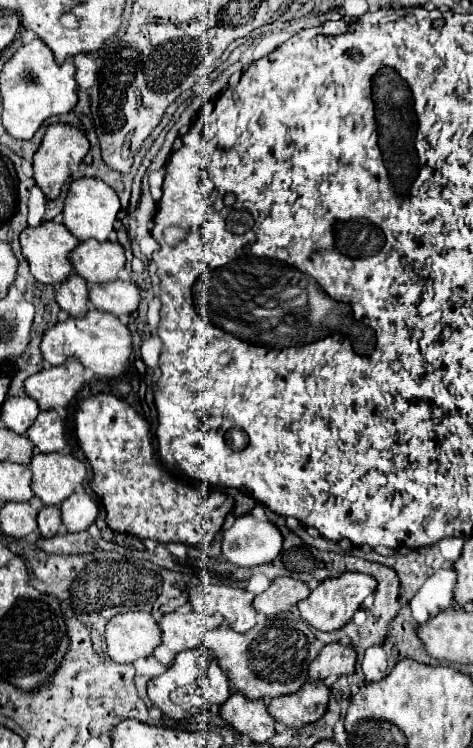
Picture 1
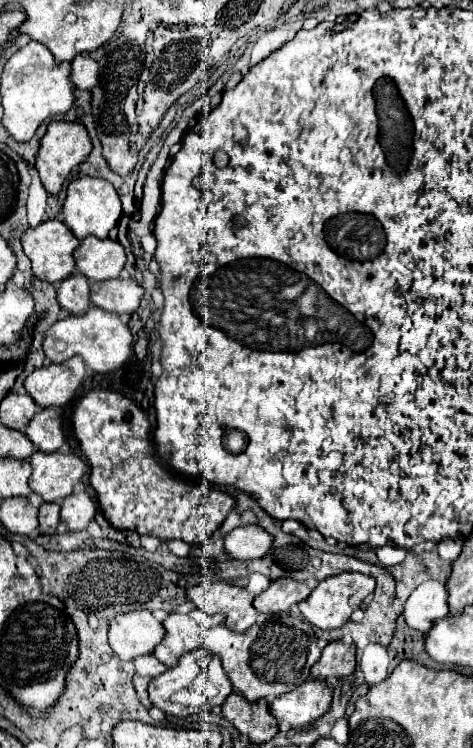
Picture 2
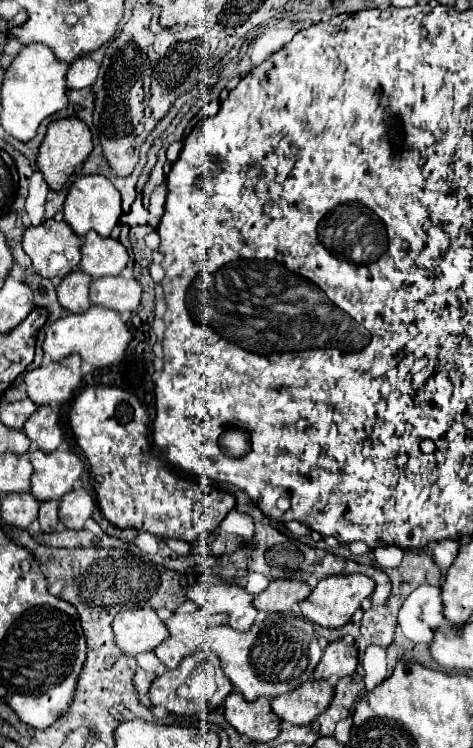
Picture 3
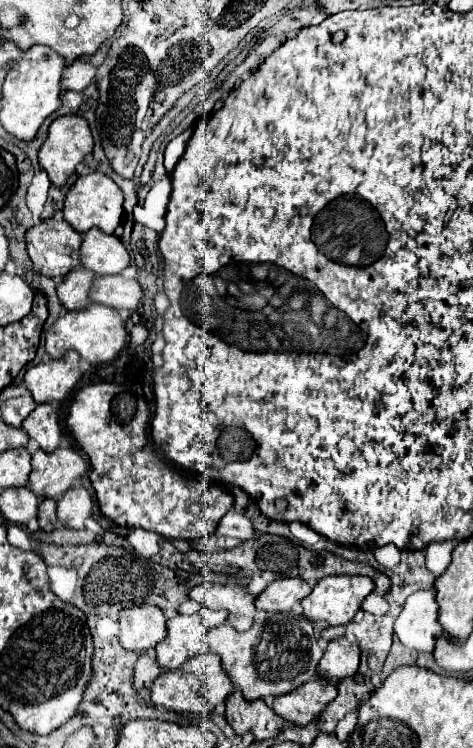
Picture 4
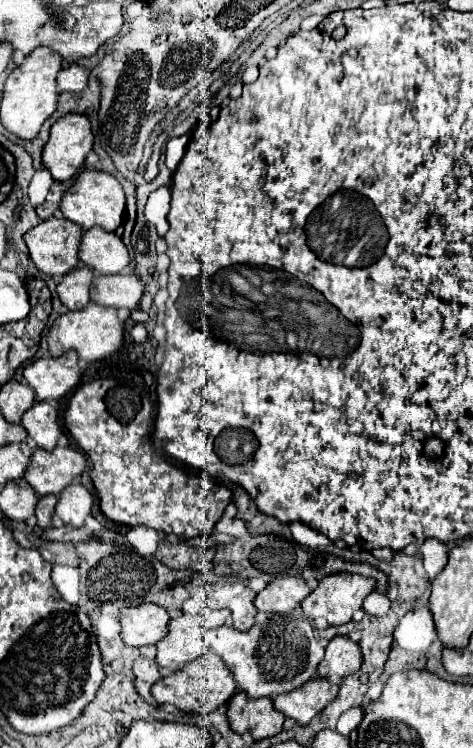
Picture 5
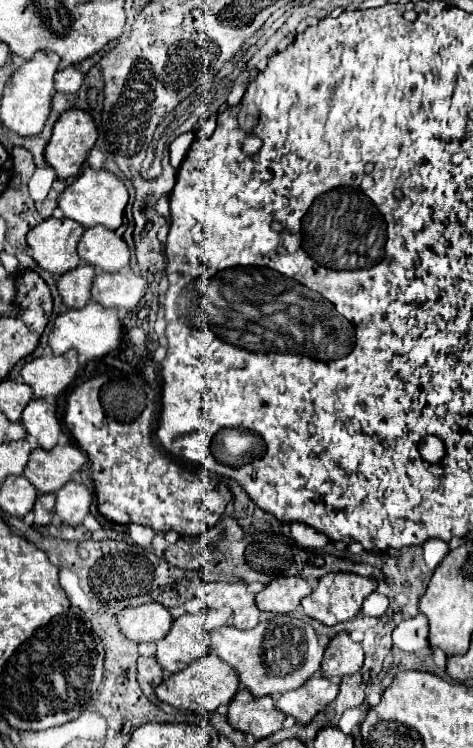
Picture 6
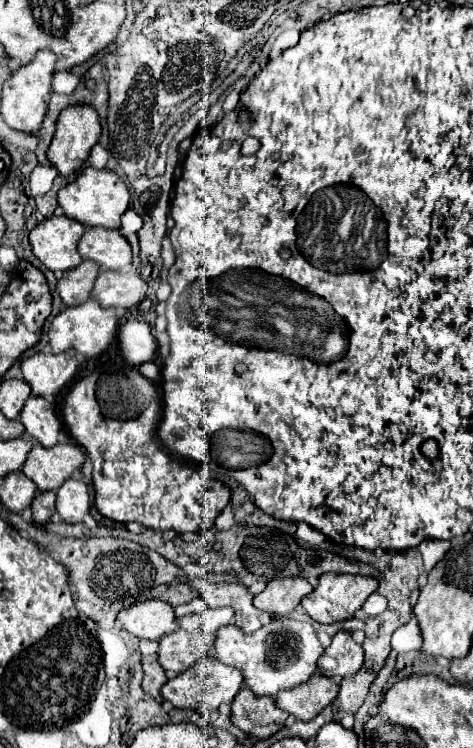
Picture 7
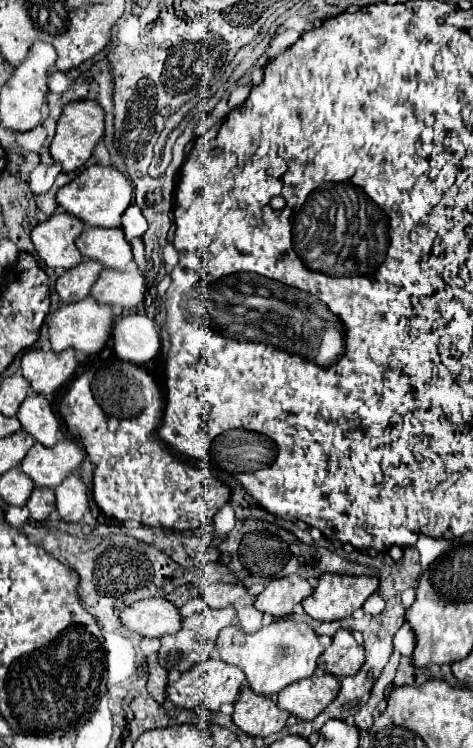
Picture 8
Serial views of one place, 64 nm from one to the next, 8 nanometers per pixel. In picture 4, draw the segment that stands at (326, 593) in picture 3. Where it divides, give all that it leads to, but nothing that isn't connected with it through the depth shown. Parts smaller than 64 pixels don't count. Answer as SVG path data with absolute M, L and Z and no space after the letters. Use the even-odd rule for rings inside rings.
M326 576L314 586L312 594L302 600L304 616L312 622L324 620L330 626L344 626L354 618L354 614L360 610L362 600L372 590L374 590L374 582L368 576Z

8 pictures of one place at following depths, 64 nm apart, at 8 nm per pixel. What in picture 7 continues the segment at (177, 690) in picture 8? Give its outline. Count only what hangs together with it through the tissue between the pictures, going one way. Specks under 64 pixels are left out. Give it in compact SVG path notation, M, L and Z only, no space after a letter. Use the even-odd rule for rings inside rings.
M206 656L202 660L198 660L196 664L192 664L188 670L184 670L182 674L178 674L176 678L168 680L162 690L160 696L168 702L172 702L176 708L186 708L186 710L218 710L220 704L230 704L234 700L234 696L238 694L242 686L242 674L232 668L222 664L220 660Z

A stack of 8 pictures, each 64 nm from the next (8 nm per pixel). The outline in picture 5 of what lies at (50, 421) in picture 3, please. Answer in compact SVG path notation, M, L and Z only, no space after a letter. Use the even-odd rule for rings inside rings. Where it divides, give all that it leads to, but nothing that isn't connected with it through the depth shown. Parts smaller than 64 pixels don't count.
M36 402L26 416L22 418L22 426L26 428L28 436L36 440L36 444L44 450L54 450L60 426L58 426L58 414L48 402Z

